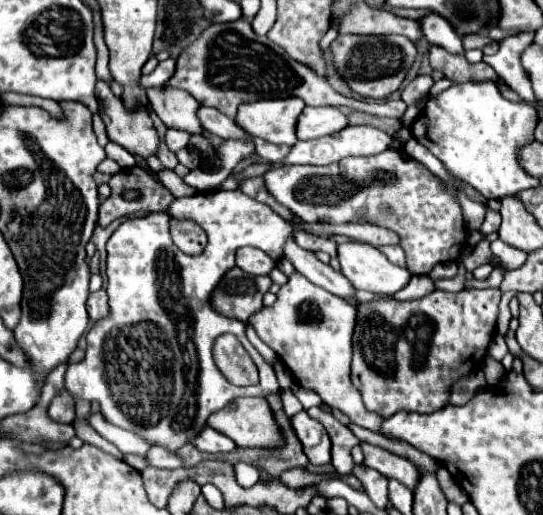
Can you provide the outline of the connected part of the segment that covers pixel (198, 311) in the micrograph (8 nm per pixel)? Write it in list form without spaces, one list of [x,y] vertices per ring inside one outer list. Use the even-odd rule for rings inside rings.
[[[218,190],[218,192],[198,192],[194,196],[176,198],[172,206],[164,212],[152,212],[142,218],[132,218],[120,224],[120,228],[110,236],[106,244],[107,294],[110,298],[110,314],[98,320],[88,338],[86,356],[78,364],[70,364],[66,372],[66,388],[74,398],[98,400],[100,410],[108,422],[124,430],[132,430],[146,438],[152,446],[164,446],[168,450],[178,450],[188,444],[204,426],[210,414],[222,410],[228,402],[240,396],[268,396],[278,392],[278,380],[274,368],[258,354],[258,350],[246,338],[244,322],[216,314],[210,304],[212,290],[220,284],[220,278],[234,268],[234,254],[242,246],[254,246],[264,250],[274,260],[282,258],[282,246],[286,238],[292,236],[292,226],[280,218],[270,206],[264,206],[248,198],[240,190]],[[172,218],[190,218],[194,222],[206,222],[208,244],[202,254],[188,256],[172,244],[170,238],[170,220]],[[168,272],[168,314],[162,302],[160,274]],[[180,330],[184,330],[184,342],[180,342]],[[220,334],[234,334],[242,346],[250,352],[254,364],[260,372],[260,382],[256,386],[234,386],[212,360],[212,344]],[[102,348],[104,348],[104,380],[102,380]]]

